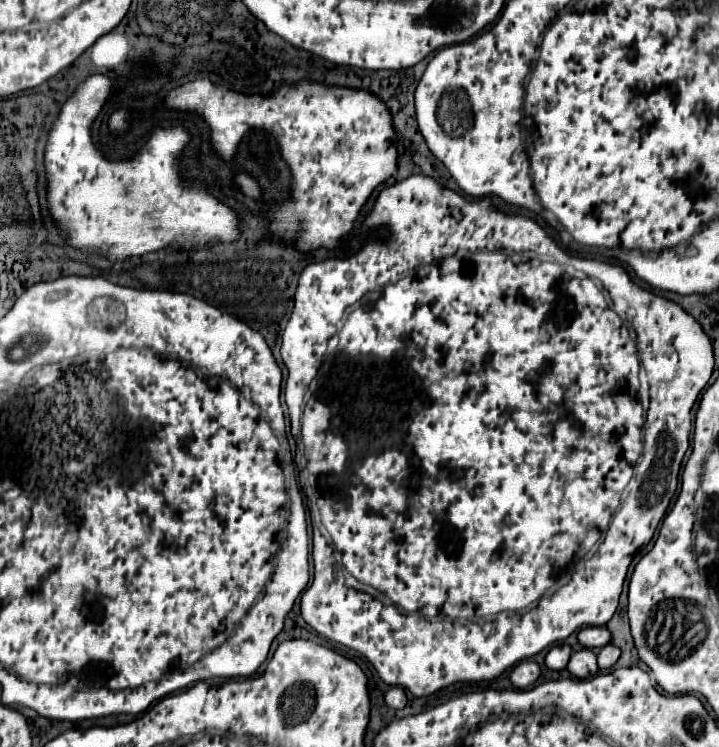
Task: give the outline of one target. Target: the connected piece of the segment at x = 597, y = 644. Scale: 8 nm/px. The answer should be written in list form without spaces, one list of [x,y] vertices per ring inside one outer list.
[[[586,627],[578,633],[578,641],[588,649],[600,649],[600,647],[608,645],[610,639],[612,639],[612,635],[606,627]]]

